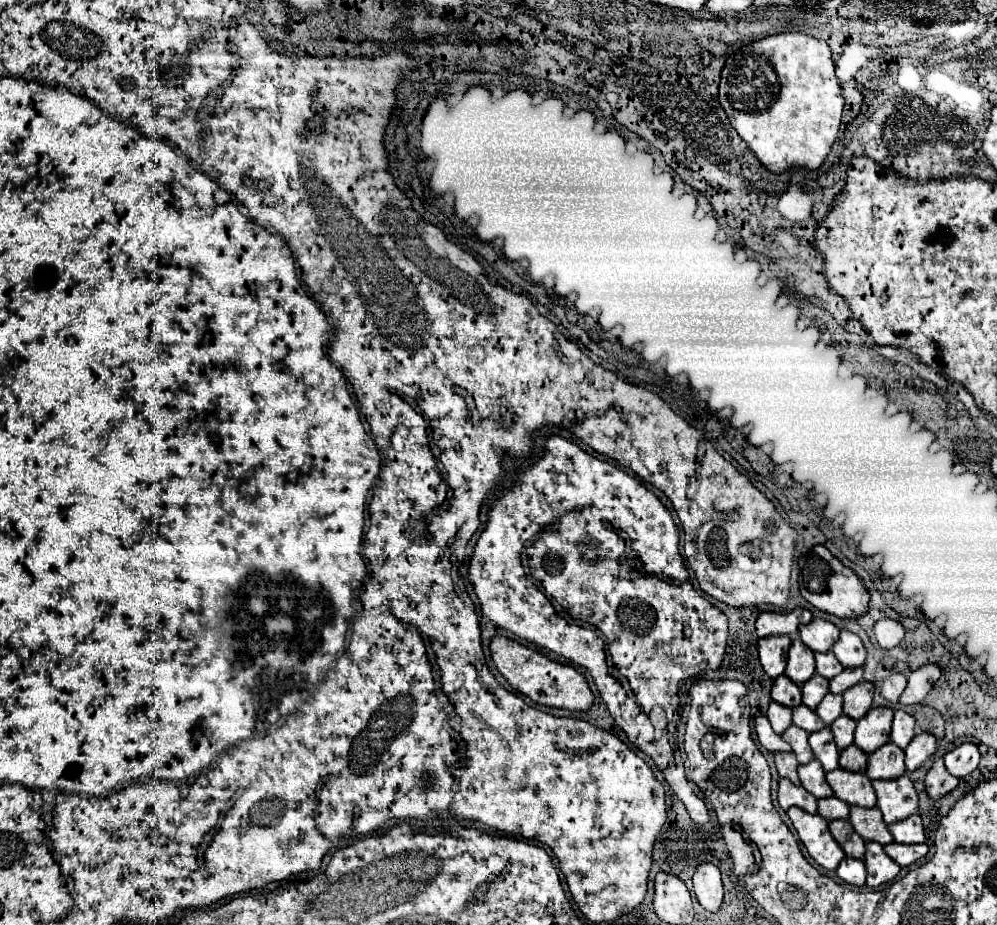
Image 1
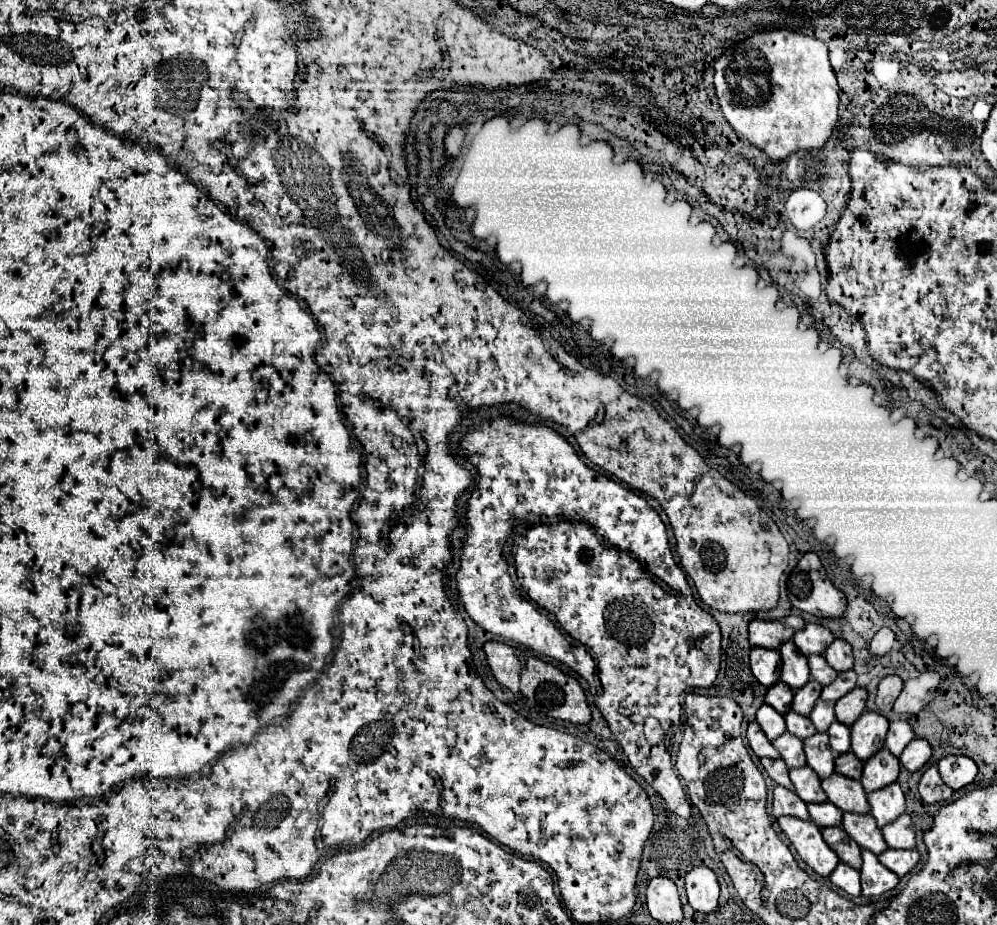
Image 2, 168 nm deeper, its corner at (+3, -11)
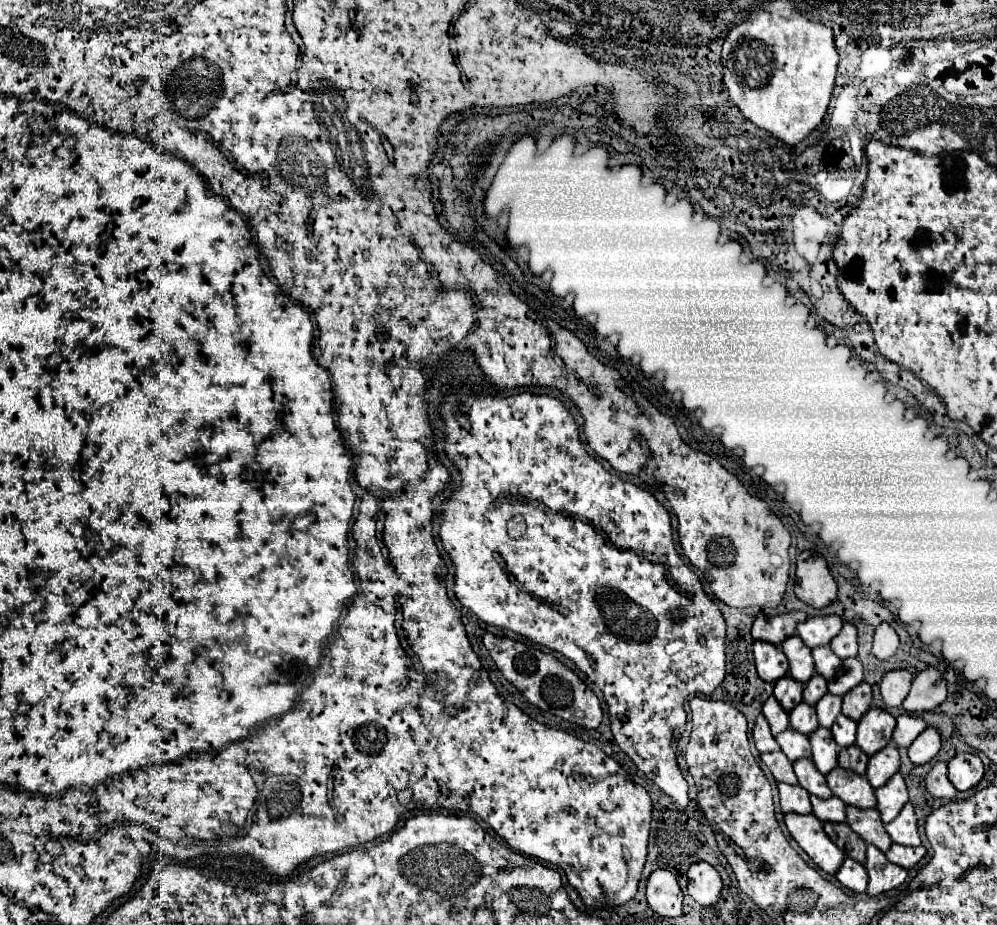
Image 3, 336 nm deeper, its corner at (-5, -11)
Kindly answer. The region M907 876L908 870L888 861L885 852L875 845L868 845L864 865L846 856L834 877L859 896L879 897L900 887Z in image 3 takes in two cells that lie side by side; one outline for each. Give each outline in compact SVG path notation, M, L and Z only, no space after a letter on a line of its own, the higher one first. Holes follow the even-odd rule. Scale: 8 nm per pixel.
M868 845L864 867L868 874L866 895L879 897L900 887L908 878L908 870L888 861L885 852L875 845Z
M845 857L841 868L837 870L837 877L843 887L854 891L859 896L865 896L868 886L868 874L864 865L854 861L851 857Z

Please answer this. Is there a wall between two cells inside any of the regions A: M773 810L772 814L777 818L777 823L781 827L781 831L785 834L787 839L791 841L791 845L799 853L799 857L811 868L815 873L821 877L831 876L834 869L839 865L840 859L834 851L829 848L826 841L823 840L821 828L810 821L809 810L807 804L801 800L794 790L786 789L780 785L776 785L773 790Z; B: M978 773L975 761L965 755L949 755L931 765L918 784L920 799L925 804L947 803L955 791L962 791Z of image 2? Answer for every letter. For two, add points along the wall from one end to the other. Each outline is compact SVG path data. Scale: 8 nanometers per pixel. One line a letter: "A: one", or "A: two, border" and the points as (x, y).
A: two, border (777, 818), (781, 815), (790, 815), (803, 820), (809, 820)
B: two, border (937, 764), (936, 767), (940, 778), (954, 790)

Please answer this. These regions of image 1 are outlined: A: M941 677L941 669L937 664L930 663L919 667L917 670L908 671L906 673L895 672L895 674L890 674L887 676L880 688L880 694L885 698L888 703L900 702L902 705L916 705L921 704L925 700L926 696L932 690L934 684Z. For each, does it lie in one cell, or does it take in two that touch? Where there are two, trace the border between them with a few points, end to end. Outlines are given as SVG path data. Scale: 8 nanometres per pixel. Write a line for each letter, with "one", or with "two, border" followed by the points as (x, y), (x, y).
A: two, border (906, 673), (906, 685), (899, 696), (899, 701)

